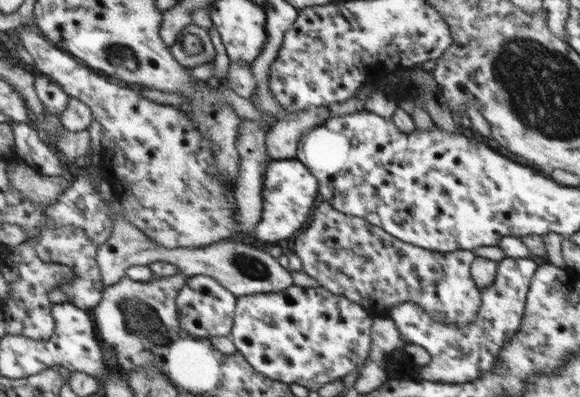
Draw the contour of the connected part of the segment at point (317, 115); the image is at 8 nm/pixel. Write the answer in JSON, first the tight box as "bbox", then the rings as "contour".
{"bbox":[266,106,329,161],"contour":[[[325,106],[299,110],[299,113],[283,114],[266,132],[266,153],[271,161],[293,159],[299,140],[309,129],[323,125],[329,118]]]}

